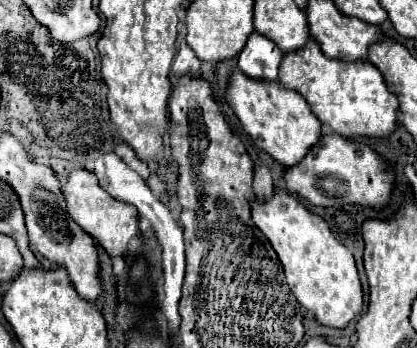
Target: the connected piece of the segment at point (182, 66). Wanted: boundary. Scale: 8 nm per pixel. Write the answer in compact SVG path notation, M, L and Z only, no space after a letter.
M182 39L174 57L174 63L170 67L170 73L174 79L180 79L182 75L200 75L200 59L194 55L194 51L188 47L188 43Z

